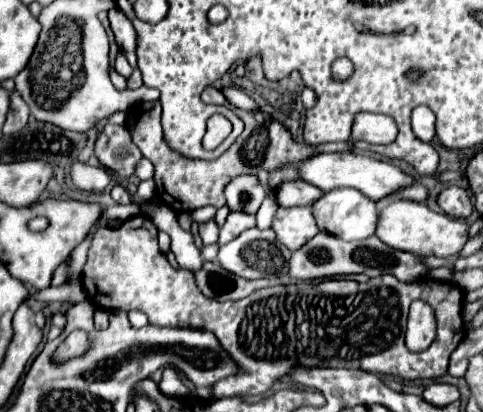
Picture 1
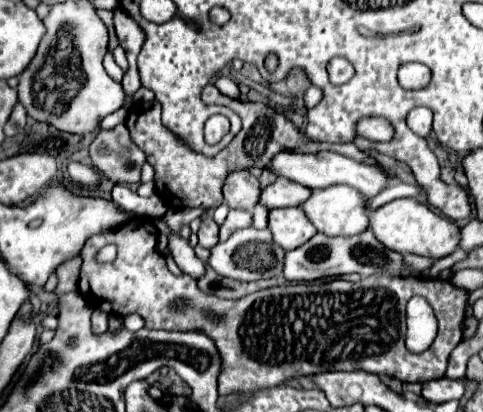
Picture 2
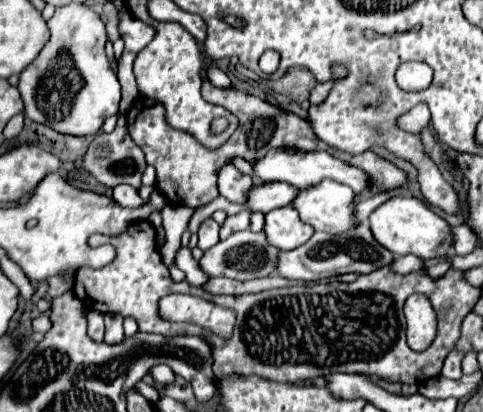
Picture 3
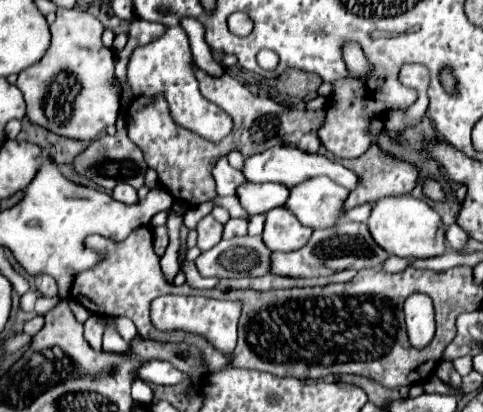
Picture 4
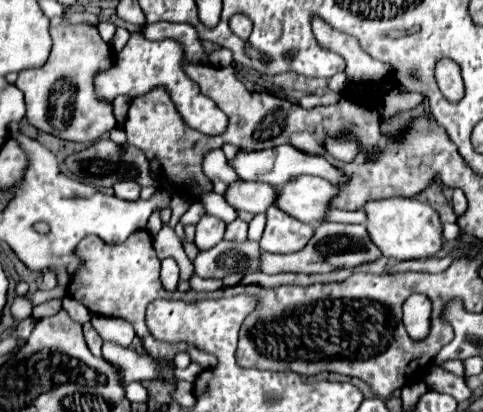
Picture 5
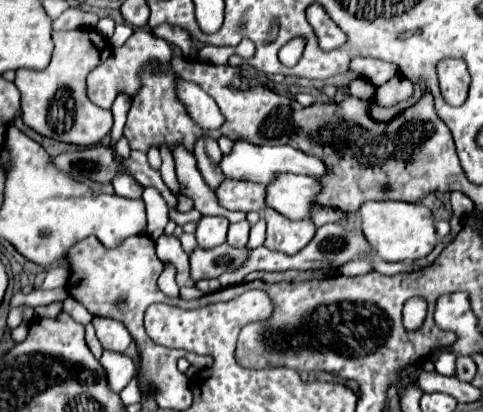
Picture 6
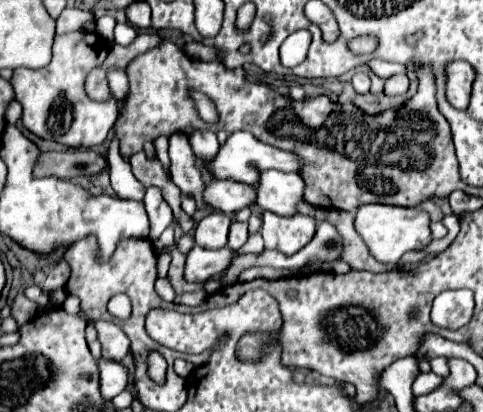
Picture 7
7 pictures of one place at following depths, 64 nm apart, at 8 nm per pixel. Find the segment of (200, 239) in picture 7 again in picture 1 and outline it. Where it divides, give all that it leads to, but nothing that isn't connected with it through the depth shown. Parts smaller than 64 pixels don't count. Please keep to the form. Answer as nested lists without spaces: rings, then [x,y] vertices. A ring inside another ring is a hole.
[[[214,220],[200,224],[200,236],[204,244],[216,244],[218,242],[218,224]]]

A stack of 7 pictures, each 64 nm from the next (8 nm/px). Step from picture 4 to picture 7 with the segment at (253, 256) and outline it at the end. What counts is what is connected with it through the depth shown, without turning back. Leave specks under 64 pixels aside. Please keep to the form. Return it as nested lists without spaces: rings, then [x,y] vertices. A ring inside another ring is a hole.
[[[194,246],[188,252],[184,276],[188,282],[206,282],[208,278],[222,274],[226,268],[230,268],[234,256],[236,252],[228,246],[218,250],[204,250],[200,246]]]

